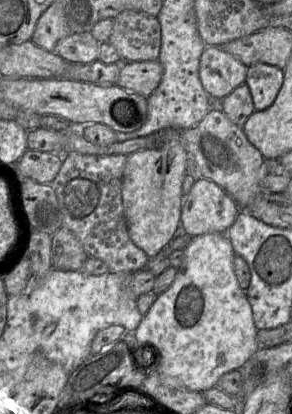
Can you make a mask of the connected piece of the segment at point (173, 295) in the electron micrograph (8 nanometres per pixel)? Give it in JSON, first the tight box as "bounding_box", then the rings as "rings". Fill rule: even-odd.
{"bounding_box":[122,233,259,392],"rings":[[[210,233],[192,237],[184,248],[183,263],[172,285],[164,293],[155,296],[153,305],[136,330],[133,333],[126,331],[122,339],[131,351],[138,346],[144,352],[148,346],[154,347],[159,355],[159,374],[179,380],[188,390],[204,392],[216,387],[224,374],[240,369],[259,350],[252,308],[234,272],[235,255],[225,234]]]}

